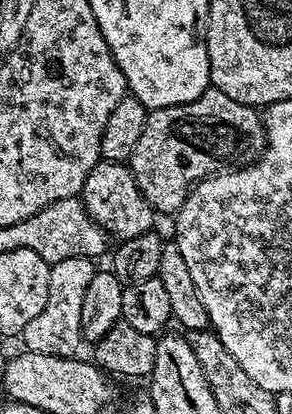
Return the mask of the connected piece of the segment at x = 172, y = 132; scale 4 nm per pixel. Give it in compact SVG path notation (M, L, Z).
M211 86L201 92L199 96L195 96L194 100L187 104L167 104L147 111L146 121L140 130L140 138L136 138L136 146L132 150L128 163L130 172L136 178L136 186L140 186L140 194L144 194L146 201L154 207L155 213L162 214L162 212L170 212L169 214L177 214L180 210L180 206L186 201L186 196L190 193L190 189L193 188L199 180L204 180L206 177L215 175L223 170L244 168L248 164L253 164L255 160L261 157L265 148L266 126L259 109L248 104L236 102L232 98L228 98L228 94L224 94L219 88Z

